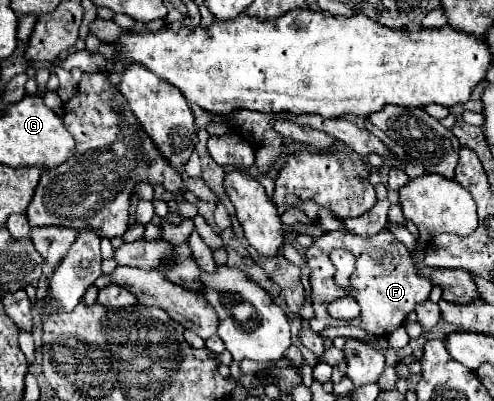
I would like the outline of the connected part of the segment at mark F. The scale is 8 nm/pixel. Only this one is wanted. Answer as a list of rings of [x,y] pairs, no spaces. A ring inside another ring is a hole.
[[[387,229],[373,237],[359,237],[349,231],[331,231],[323,237],[317,237],[315,243],[307,249],[307,265],[311,267],[311,285],[313,285],[313,309],[315,317],[309,321],[315,333],[321,333],[327,325],[357,325],[363,327],[371,335],[389,335],[397,327],[407,321],[407,315],[415,311],[415,307],[429,299],[431,283],[425,277],[417,275],[415,263],[405,249],[403,243],[395,239],[395,235]],[[333,249],[347,249],[355,255],[355,271],[347,287],[339,287],[335,283],[335,267],[329,259],[329,251]],[[343,295],[351,295],[357,299],[361,307],[361,315],[353,321],[335,321],[327,315],[327,305],[333,299]]]

